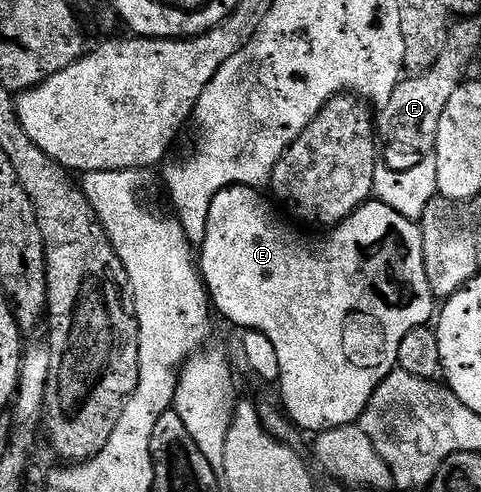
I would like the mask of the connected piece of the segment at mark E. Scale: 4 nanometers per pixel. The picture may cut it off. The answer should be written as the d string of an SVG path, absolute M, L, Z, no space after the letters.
M233 184L230 188L222 188L210 203L210 209L206 212L206 233L200 245L200 275L206 291L212 301L213 307L226 320L231 320L238 330L251 328L262 332L268 342L272 342L276 350L276 362L280 364L280 372L276 381L276 387L282 391L282 404L285 415L291 424L303 433L317 434L325 428L335 428L345 424L358 424L362 419L362 412L376 386L389 372L398 368L398 351L400 342L404 342L404 334L408 330L425 328L435 319L436 297L434 291L428 286L428 274L424 270L424 246L422 245L422 229L417 223L404 214L396 214L392 206L382 204L377 198L371 198L345 216L338 224L329 229L326 237L301 236L293 232L280 217L274 213L275 205L269 199L261 196L258 188L246 188L242 184Z

